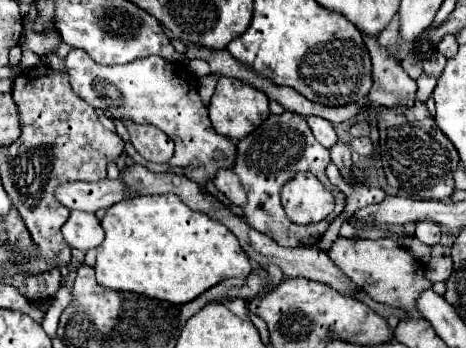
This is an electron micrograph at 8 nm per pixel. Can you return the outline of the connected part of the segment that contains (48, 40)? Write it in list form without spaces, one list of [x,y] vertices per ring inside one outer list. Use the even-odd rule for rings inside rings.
[[[54,28],[50,32],[44,32],[44,34],[38,34],[38,32],[32,32],[32,30],[24,30],[24,36],[20,38],[20,46],[36,52],[38,56],[54,52],[58,42],[60,42],[60,36],[58,36],[58,32]]]

